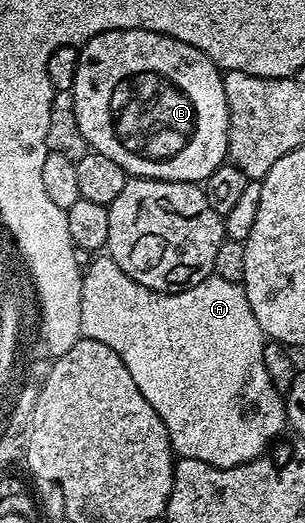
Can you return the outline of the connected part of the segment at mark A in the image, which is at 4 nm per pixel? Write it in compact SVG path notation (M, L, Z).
M95 257L91 264L86 264L81 285L81 335L84 339L92 339L101 345L109 345L125 361L125 369L137 381L137 389L153 405L153 409L161 417L165 429L171 438L171 450L179 459L196 459L205 461L214 467L236 467L248 463L264 454L284 434L288 426L285 399L276 391L269 373L265 369L263 348L265 336L261 325L257 325L257 317L253 317L253 309L249 309L249 301L245 297L242 286L233 281L225 281L221 276L212 274L211 278L197 285L187 287L184 291L154 291L129 277L109 257Z

